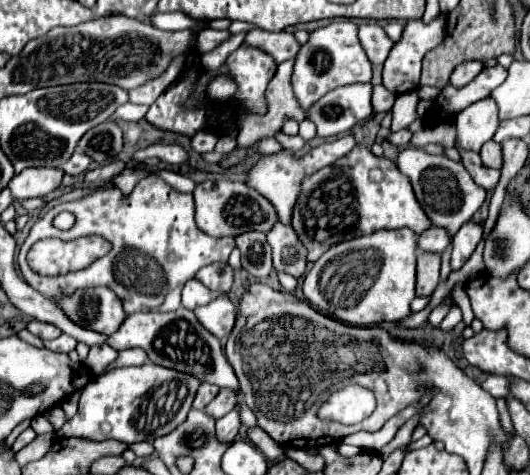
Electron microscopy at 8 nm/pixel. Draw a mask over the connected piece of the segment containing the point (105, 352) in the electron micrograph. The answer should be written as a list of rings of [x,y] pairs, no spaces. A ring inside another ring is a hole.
[[[95,345],[95,347],[91,347],[89,357],[87,357],[87,361],[83,365],[87,367],[87,371],[91,375],[99,375],[109,365],[113,365],[117,361],[117,355],[119,355],[119,351],[109,347],[109,345]]]

